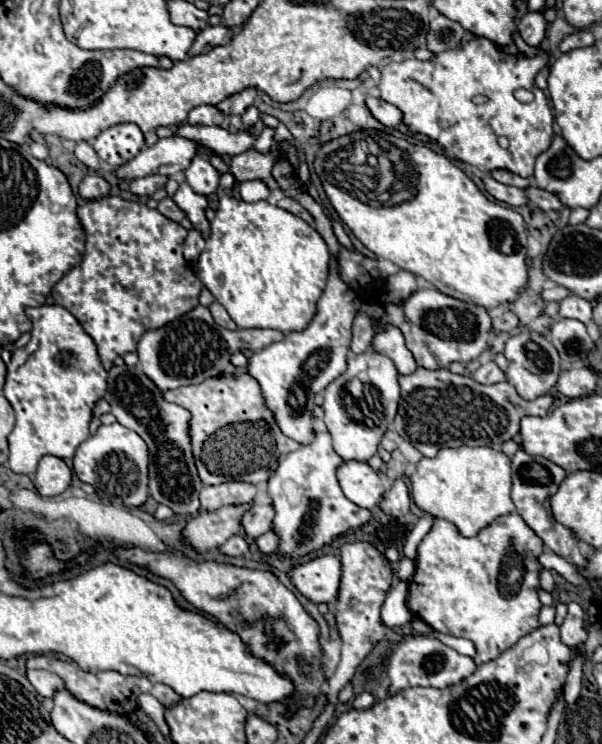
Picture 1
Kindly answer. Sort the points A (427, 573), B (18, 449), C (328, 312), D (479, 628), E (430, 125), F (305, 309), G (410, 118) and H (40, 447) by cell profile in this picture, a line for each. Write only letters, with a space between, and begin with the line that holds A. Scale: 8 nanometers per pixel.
A D
B H
C
E G
F

